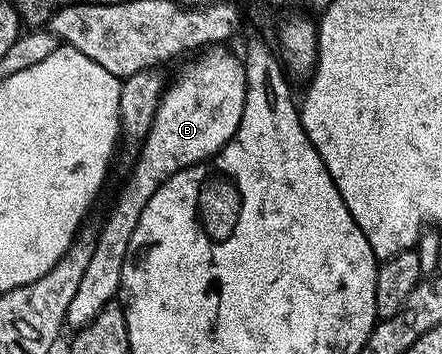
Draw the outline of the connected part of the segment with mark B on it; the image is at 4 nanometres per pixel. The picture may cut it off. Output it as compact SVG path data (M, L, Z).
M221 44L208 47L197 56L202 58L183 67L177 79L166 85L149 134L140 143L141 155L133 166L133 175L122 186L105 223L100 223L95 253L91 260L87 260L87 272L83 272L83 280L79 280L79 288L75 296L71 296L71 305L67 308L66 327L80 328L91 324L105 305L118 297L131 232L135 232L135 224L139 224L139 216L143 208L147 208L147 200L157 187L172 174L212 158L237 135L239 120L243 120L247 76L244 61L225 49L229 48Z

